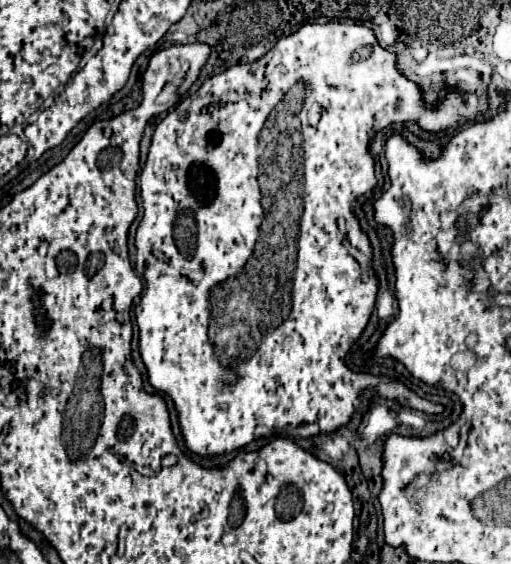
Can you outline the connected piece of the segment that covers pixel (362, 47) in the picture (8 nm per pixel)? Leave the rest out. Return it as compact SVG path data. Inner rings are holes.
M351 22L305 24L295 34L281 38L275 48L269 50L261 60L241 66L239 72L235 72L233 68L219 76L213 76L205 84L205 90L197 94L211 96L213 100L225 104L221 108L207 106L205 110L193 110L195 98L187 96L157 124L147 162L139 176L145 212L135 236L135 270L145 280L141 300L135 308L135 318L139 326L139 350L147 368L149 384L155 390L167 392L175 402L175 408L179 412L179 426L187 448L199 456L233 452L235 448L241 448L247 442L255 440L253 430L257 424L265 424L275 434L287 436L291 436L291 432L301 424L317 424L321 432L333 432L351 420L355 412L355 400L363 388L377 388L381 396L397 400L421 412L443 412L443 406L419 398L397 380L357 374L345 366L345 354L365 330L367 320L373 312L377 278L371 272L369 282L363 284L359 280L359 264L347 254L347 248L341 244L343 236L337 228L337 218L345 218L353 226L359 226L357 218L351 212L351 204L357 196L373 190L377 184L373 174L373 158L369 154L369 144L377 130L393 122L413 120L427 132L441 132L457 124L463 94L449 92L445 100L441 100L435 108L427 108L419 86L397 72L395 54L383 50L375 34L367 26ZM293 82L301 82L307 90L305 106L301 110L301 132L305 140L303 144L309 146L305 146L305 210L301 214L301 232L297 241L297 268L293 278L291 314L279 326L279 334L265 336L255 354L247 358L247 362L241 364L239 370L233 370L229 366L225 368L219 362L219 358L215 356L215 348L211 346L207 336L211 320L209 290L229 276L239 274L247 258L253 254L263 220L261 194L257 186L257 134L263 128L271 108L283 100ZM193 164L201 164L203 168L193 168ZM187 248L193 252L185 254L183 250Z

